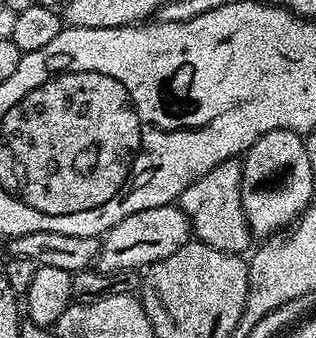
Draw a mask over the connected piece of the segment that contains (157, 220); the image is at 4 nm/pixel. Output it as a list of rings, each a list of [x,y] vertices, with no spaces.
[[[175,203],[154,206],[130,218],[122,218],[112,229],[104,233],[100,240],[98,268],[101,272],[122,272],[125,270],[144,270],[149,264],[158,262],[183,244],[189,243],[190,229],[186,214]]]

